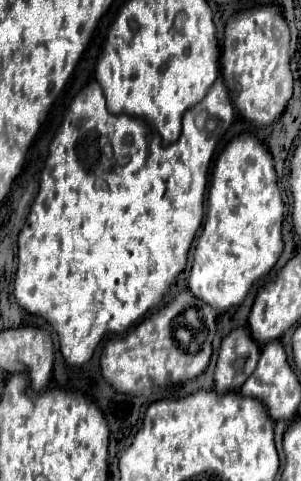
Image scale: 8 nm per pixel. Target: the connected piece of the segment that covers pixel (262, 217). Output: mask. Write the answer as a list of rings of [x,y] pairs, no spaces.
[[[255,135],[233,137],[213,163],[207,217],[187,281],[191,293],[217,311],[239,305],[251,285],[271,271],[283,251],[283,209],[271,153]]]

